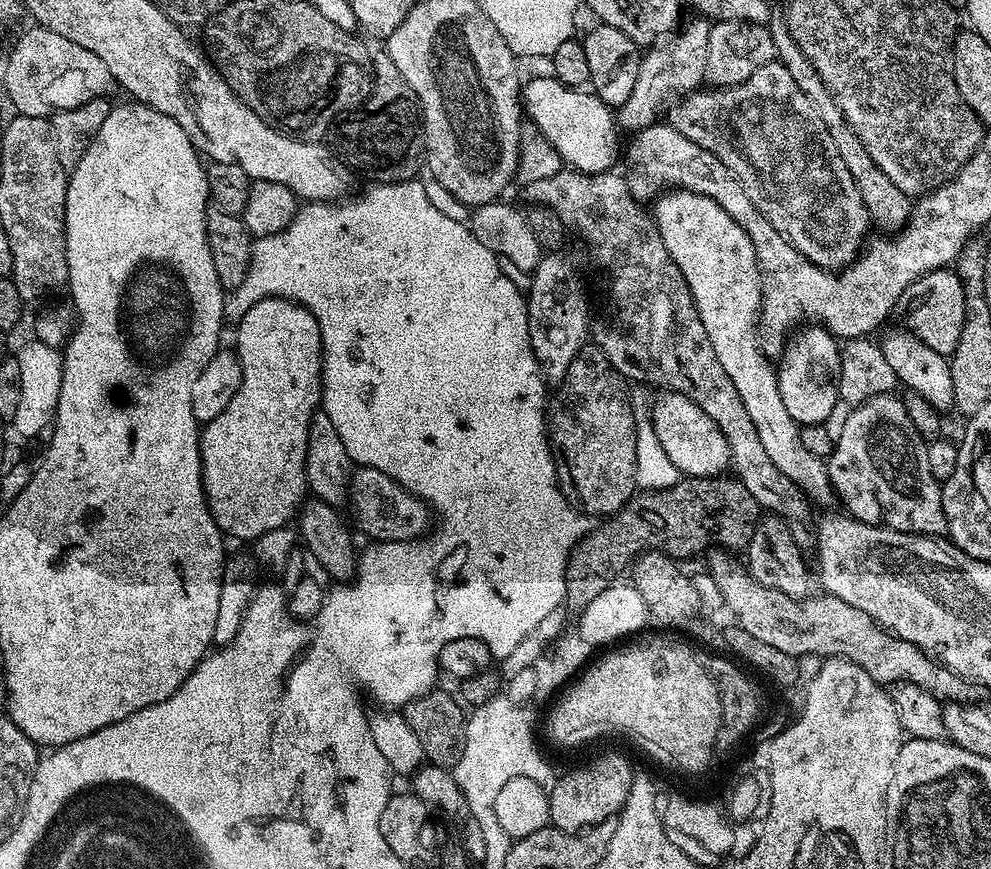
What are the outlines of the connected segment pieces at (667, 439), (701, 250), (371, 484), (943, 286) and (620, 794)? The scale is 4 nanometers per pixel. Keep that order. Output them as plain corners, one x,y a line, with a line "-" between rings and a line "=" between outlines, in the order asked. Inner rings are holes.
667,390
661,391
659,395
656,405
651,405
650,408
654,434
658,434
658,442
662,442
666,458
674,462
681,477
718,476
727,473
732,455
722,430
718,430
711,418
698,406
694,406
694,402
690,402
690,398
=
668,190
656,202
656,229
660,231
660,237
670,258
678,266
684,281
688,283
694,306
702,318
702,326
706,326
706,338
710,338
710,346
714,346
714,354
718,354
722,370
730,374
730,382
734,382
734,390
738,390
738,398
742,398
746,414
750,414
750,422
754,422
754,430
758,430
758,439
762,441
770,462
774,462
774,466
778,466
778,470
782,470
782,474
786,474
790,482
797,484
813,505
830,503
834,500
834,493
828,477
828,465
802,446
801,425
796,424
794,418
790,418
789,412
786,411
786,405
782,403
782,394
778,390
776,368
773,361
760,349
758,329
762,307
762,269
756,259
756,251
748,232
737,222
729,209
697,192
=
364,465
352,473
349,505
356,509
354,518
357,528
374,542
419,539
429,531
428,524
432,522
431,511
415,493
406,491
382,471
=
944,267
926,273
901,294
900,304
908,304
907,331
938,354
951,357
958,346
962,322
966,318
966,294
956,271
=
608,752
581,768
557,775
554,786
548,789
548,819
551,827
563,832
582,832
611,816
619,817
630,795
634,769
620,752

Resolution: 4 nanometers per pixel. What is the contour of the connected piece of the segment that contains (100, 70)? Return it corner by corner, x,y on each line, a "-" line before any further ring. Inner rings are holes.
31,27
17,38
4,64
4,92
19,115
48,118
59,109
82,106
82,102
109,95
114,81
98,54
90,54
86,46
62,38
62,34
54,34
54,30

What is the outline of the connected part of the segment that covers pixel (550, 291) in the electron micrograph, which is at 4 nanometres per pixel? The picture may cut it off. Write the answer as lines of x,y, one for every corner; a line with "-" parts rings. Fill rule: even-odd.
564,250
541,255
536,271
531,273
532,289
527,289
530,346
540,363
545,381
558,382
566,374
570,362
585,347
588,336
588,296
576,269
576,260

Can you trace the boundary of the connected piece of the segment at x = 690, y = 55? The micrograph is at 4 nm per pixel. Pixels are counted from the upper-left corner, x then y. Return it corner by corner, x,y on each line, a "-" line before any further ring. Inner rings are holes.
695,19
688,25
685,23
663,42
649,47
641,55
638,82
634,82
634,90
630,98
626,98
624,105
615,113
615,121
623,131
625,128
628,134
635,134
641,132
643,128
649,128
651,124
661,119
660,111
663,110
664,103
666,103
666,108
669,102
697,91
705,83
704,71
706,70
707,36
710,24
707,19

